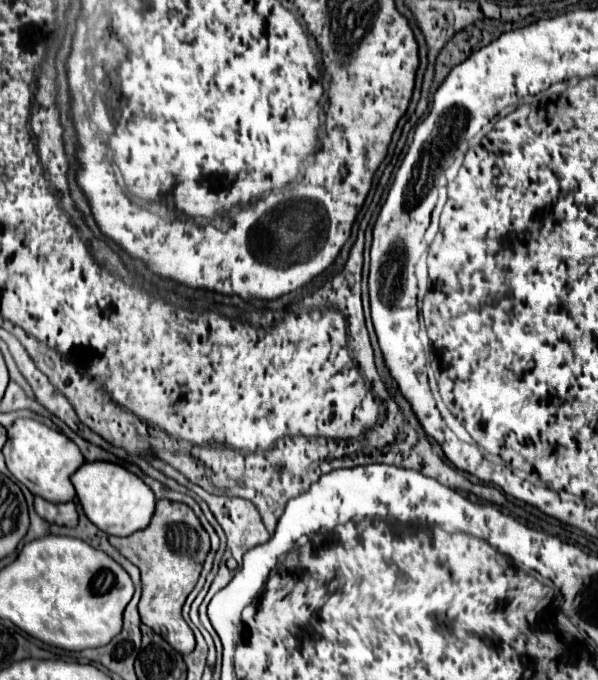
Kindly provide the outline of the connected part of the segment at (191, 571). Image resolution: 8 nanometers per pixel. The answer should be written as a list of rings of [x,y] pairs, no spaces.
[[[158,500],[148,528],[134,532],[132,536],[122,538],[122,544],[112,546],[140,568],[142,598],[138,604],[138,612],[142,624],[164,636],[164,640],[168,640],[168,644],[172,644],[172,648],[176,648],[180,654],[192,652],[196,642],[192,630],[182,618],[182,604],[194,588],[202,570],[202,562],[210,550],[210,538],[192,508],[182,502]]]

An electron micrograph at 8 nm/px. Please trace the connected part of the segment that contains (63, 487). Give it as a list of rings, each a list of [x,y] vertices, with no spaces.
[[[18,418],[8,428],[8,442],[2,448],[2,454],[12,476],[20,480],[34,496],[42,496],[50,502],[70,502],[74,498],[76,492],[70,482],[70,474],[84,464],[84,458],[80,456],[78,446],[64,434],[54,432],[32,418]]]

